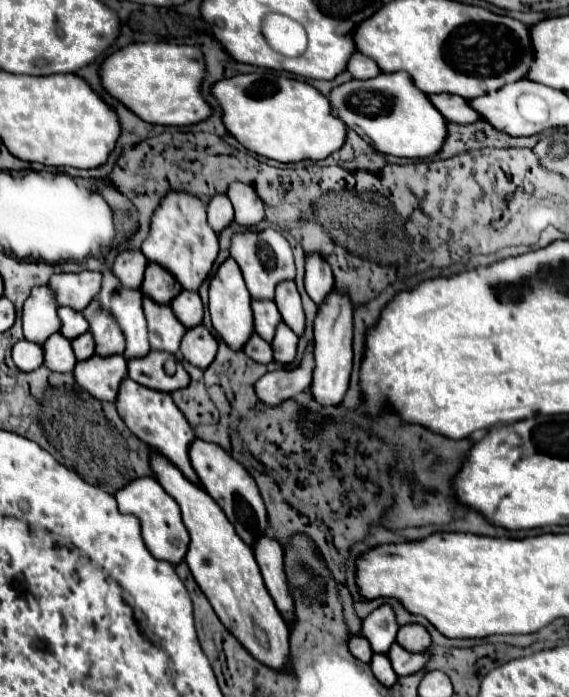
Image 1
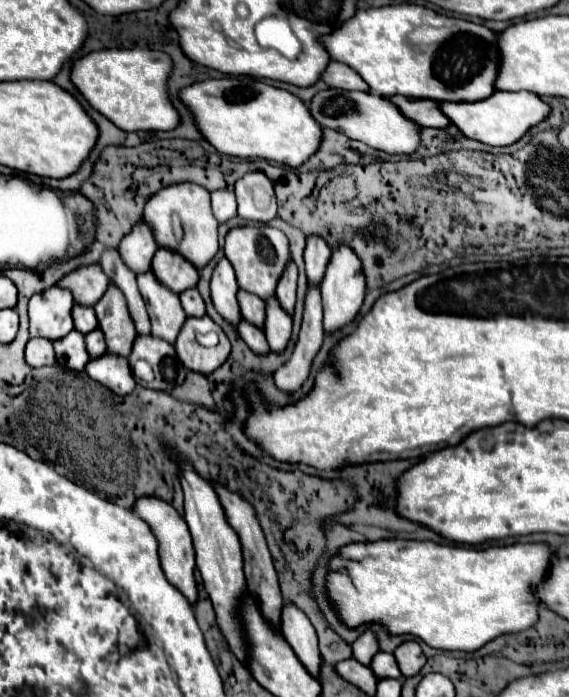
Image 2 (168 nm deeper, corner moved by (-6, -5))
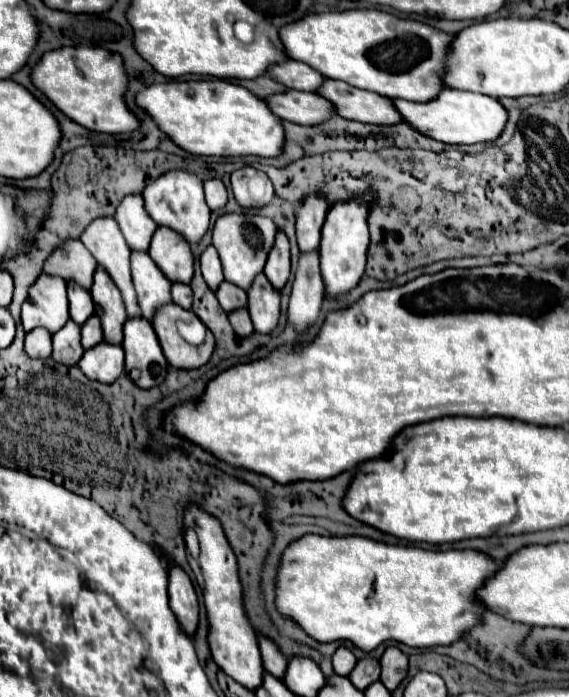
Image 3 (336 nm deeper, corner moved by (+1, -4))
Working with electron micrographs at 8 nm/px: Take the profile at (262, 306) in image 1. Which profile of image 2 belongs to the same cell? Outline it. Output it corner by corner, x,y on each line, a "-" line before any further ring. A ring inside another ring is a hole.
239,291
239,303
241,303
243,319
253,323
255,327
265,329
265,311
267,311
265,301
259,299
257,295
247,293
247,291

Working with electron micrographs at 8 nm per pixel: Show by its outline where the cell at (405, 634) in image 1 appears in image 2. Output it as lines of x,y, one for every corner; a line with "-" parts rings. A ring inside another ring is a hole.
405,641
395,649
395,659
399,663
399,669
403,671
403,677
417,675
423,665
427,663
427,657
421,651
421,645
417,641

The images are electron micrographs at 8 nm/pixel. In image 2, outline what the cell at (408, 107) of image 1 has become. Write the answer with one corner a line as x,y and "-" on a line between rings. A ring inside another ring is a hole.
325,89
319,91
311,105
311,115
329,129
335,129
349,139
357,139
367,143
369,147
377,151
385,151
389,155
413,155
421,147
421,125
407,115
401,113
401,109
383,95
377,93
365,93
365,91
339,91
339,89

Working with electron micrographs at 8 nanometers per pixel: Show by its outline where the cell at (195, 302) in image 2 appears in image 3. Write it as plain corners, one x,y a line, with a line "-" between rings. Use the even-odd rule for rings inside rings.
172,284
172,302
182,308
192,306
192,288
188,284

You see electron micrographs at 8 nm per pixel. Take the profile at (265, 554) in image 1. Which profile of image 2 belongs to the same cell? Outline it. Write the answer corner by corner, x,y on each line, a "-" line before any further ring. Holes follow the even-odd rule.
285,603
281,609
281,633
287,639
287,643
293,647
295,655
305,665
305,669
313,677
317,677
321,665
317,633
309,617
295,603

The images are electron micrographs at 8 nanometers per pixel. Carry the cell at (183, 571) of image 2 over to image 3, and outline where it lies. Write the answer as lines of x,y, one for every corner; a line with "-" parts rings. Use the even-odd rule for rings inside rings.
176,566
168,574
168,592
170,592
170,610
178,620
178,626
184,634
194,636
198,628
198,598
190,578

